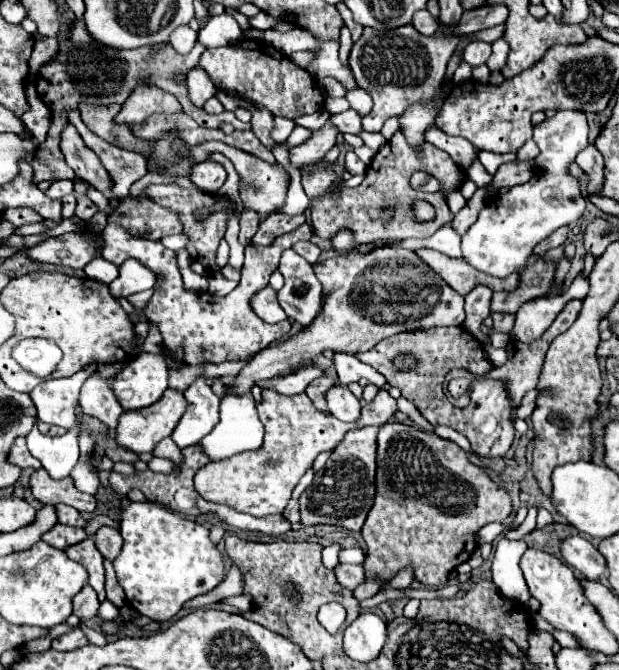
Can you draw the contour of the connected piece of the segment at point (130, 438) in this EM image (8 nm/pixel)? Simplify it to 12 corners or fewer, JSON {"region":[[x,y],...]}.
{"region":[[172,388],[160,402],[124,410],[116,444],[152,452],[172,434],[184,396]]}

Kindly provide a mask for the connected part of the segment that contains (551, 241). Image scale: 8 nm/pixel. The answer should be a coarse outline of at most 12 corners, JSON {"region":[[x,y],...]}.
{"region":[[560,228],[536,246],[534,254],[544,254],[550,248],[566,242],[570,228]]}

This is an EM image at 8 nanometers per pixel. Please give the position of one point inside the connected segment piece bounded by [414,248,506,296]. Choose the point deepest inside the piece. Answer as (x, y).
(456, 273)

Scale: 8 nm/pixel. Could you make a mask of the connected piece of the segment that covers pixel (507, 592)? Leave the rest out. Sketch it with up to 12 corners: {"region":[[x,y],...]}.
{"region":[[502,538],[492,582],[520,604],[530,598],[518,566],[526,544]]}

